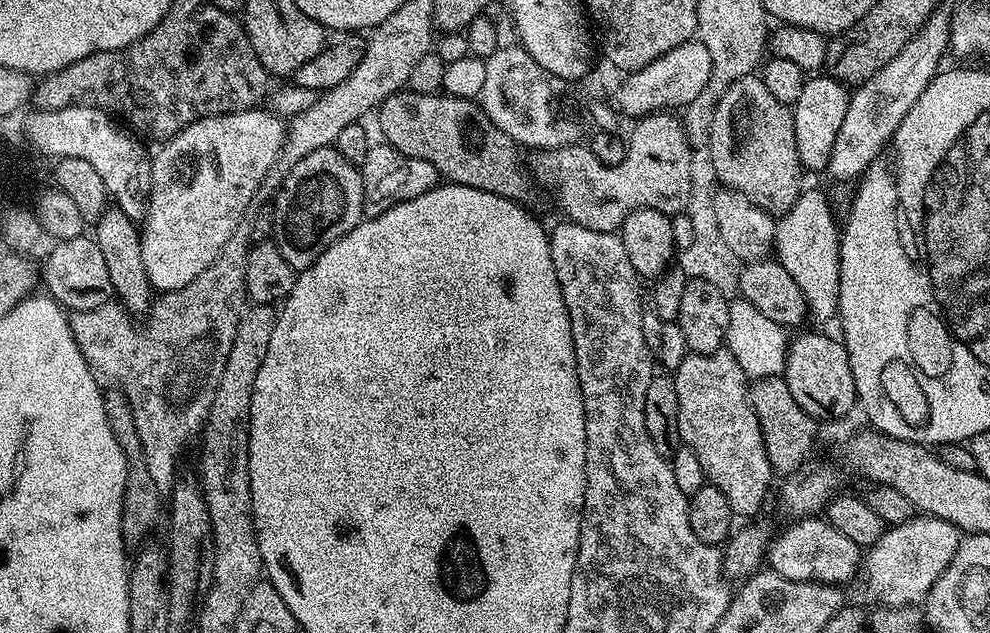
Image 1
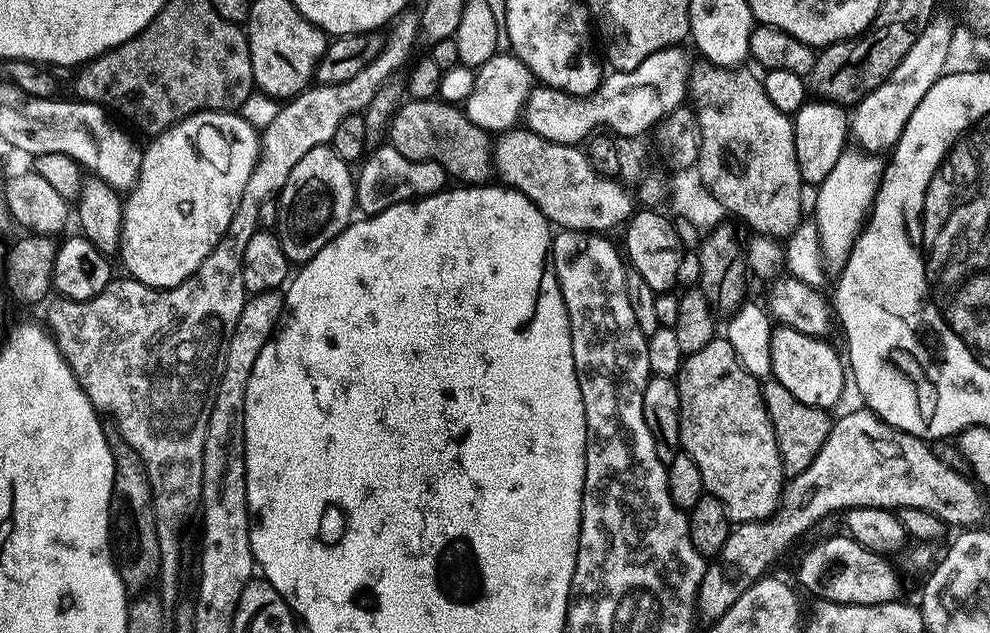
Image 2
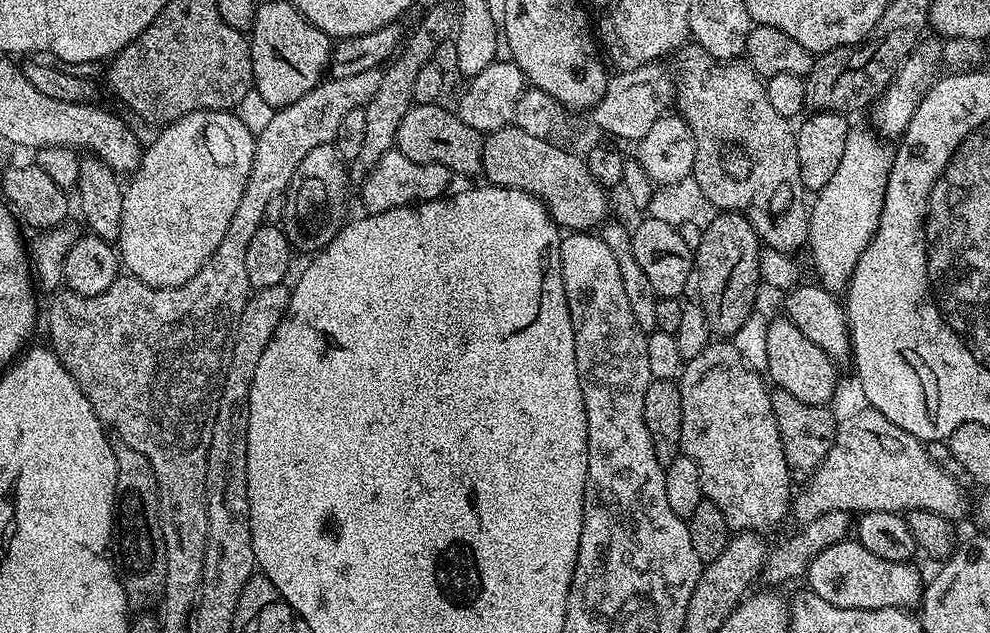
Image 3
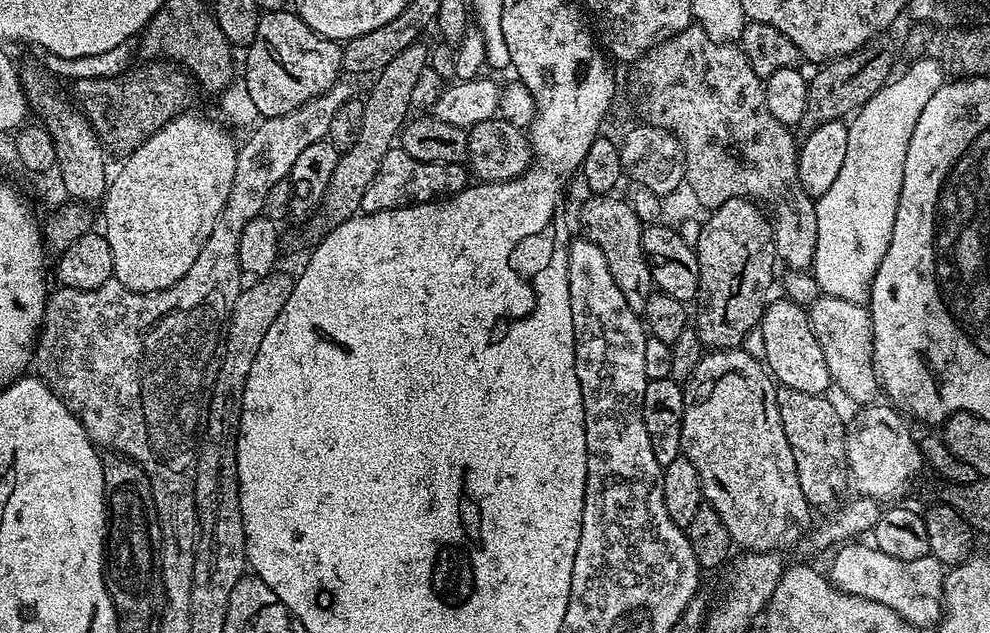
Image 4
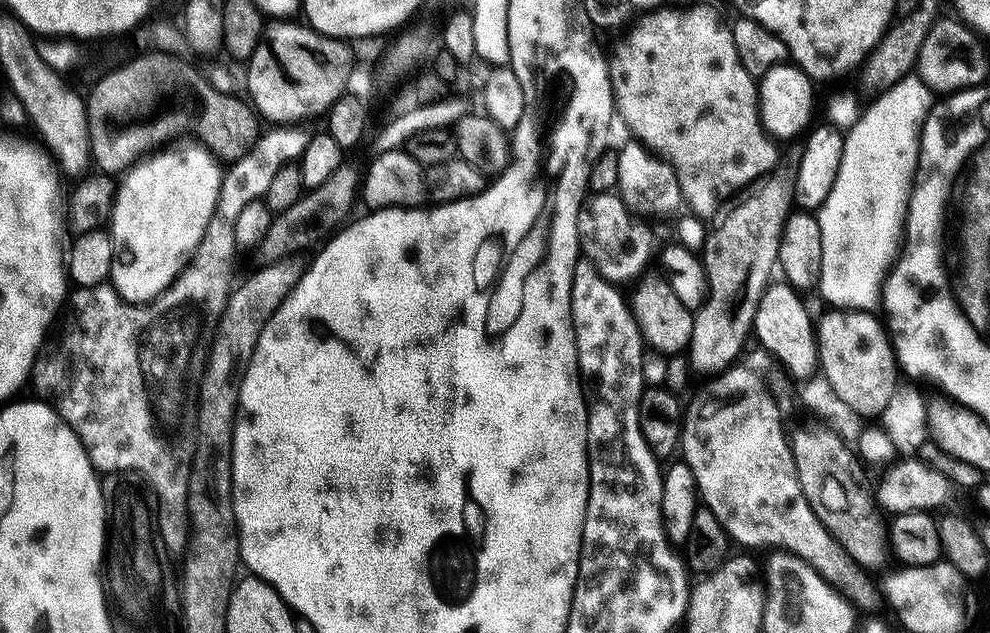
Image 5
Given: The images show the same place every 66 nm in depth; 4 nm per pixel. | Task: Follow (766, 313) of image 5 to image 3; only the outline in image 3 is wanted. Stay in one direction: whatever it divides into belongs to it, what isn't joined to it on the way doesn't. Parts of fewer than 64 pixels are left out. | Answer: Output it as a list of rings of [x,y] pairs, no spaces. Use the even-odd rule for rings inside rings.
[[[787,318],[779,319],[776,321],[773,319],[766,330],[767,375],[770,377],[770,380],[772,376],[773,381],[771,380],[771,383],[775,387],[794,394],[794,398],[798,398],[807,404],[827,405],[838,387],[837,365],[821,348],[814,346],[814,342],[810,342],[810,338],[806,338],[806,334],[802,334],[802,330],[798,330],[798,326],[794,326]]]

